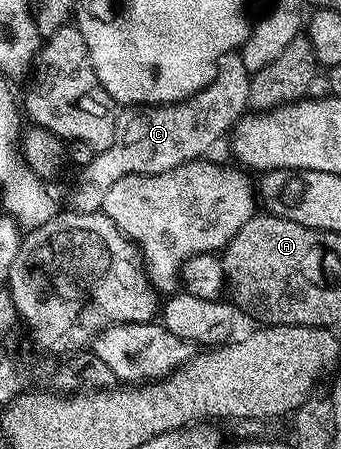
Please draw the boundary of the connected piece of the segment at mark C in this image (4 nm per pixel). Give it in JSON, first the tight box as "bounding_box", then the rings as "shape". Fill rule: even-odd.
{"bounding_box":[72,51,250,213],"shape":[[[234,51],[221,58],[217,67],[217,78],[206,89],[200,89],[194,97],[188,97],[186,101],[174,101],[168,105],[134,105],[118,108],[115,139],[111,139],[111,147],[107,147],[102,153],[94,153],[91,163],[80,166],[78,173],[81,174],[77,177],[77,190],[73,193],[72,208],[79,213],[96,213],[101,209],[101,201],[105,198],[105,192],[111,187],[111,183],[123,179],[128,173],[162,173],[188,161],[204,158],[208,154],[205,152],[246,116],[250,108],[250,76],[240,52]]]}

